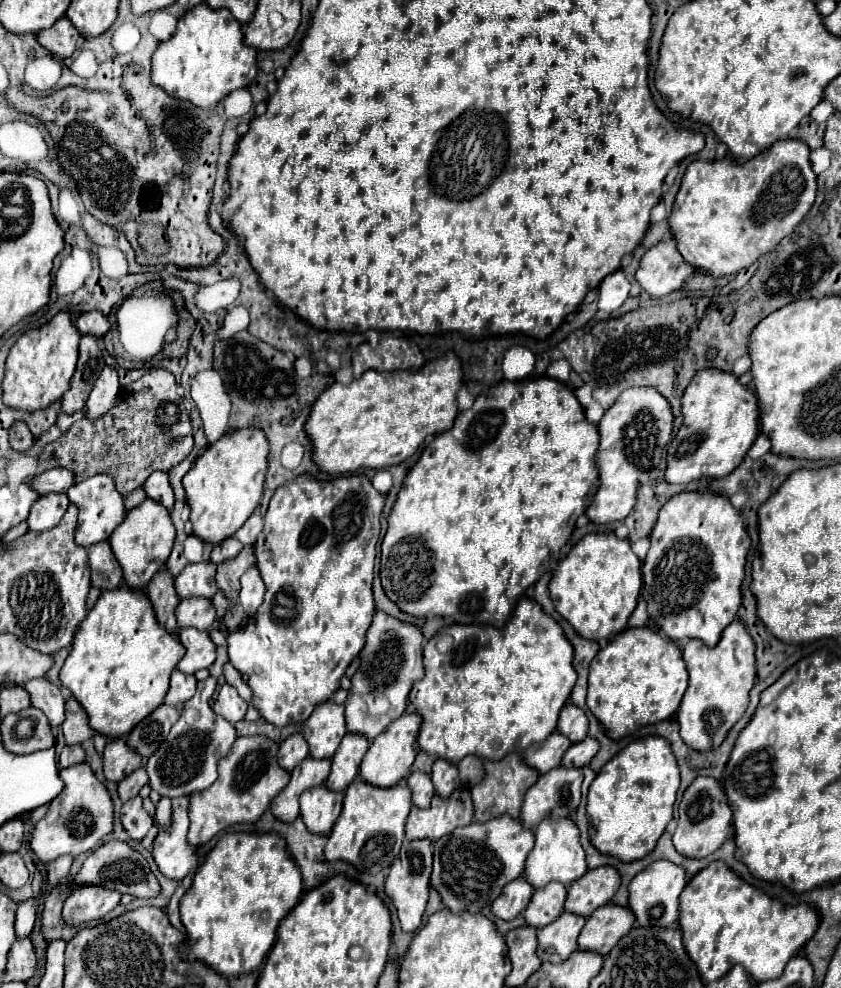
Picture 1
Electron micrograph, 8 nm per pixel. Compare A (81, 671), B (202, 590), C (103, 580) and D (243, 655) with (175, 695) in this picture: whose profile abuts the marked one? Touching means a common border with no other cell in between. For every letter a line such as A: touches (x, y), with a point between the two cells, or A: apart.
A: touches (169, 685)
B: apart
C: apart
D: apart

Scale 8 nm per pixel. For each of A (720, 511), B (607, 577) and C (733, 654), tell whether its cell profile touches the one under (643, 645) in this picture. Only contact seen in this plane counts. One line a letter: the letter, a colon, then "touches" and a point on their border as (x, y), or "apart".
A: touches (665, 636)
B: touches (619, 632)
C: touches (687, 681)

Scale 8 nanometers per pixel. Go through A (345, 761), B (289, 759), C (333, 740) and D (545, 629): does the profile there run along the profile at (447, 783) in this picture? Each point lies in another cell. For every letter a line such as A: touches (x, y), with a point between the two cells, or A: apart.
A: apart
B: apart
C: apart
D: touches (446, 760)

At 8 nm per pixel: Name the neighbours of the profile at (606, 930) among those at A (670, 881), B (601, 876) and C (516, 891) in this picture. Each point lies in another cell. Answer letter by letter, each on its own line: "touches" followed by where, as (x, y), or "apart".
A: touches (632, 914)
B: touches (597, 908)
C: apart

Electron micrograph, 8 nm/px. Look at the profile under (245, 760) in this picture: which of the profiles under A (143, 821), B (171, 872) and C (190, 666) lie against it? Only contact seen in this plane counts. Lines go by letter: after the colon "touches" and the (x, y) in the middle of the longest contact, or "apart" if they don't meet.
A: apart
B: touches (189, 824)
C: apart

